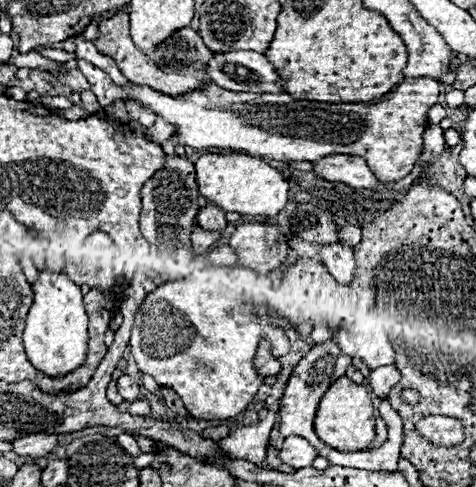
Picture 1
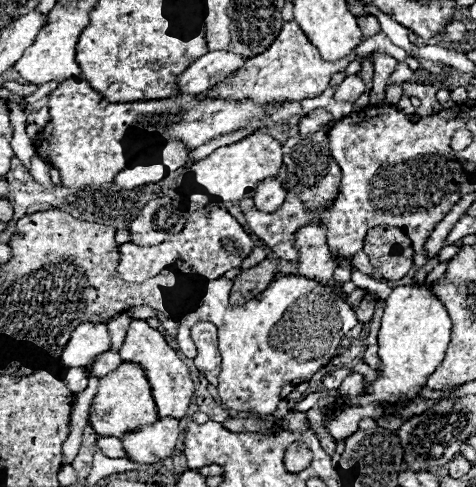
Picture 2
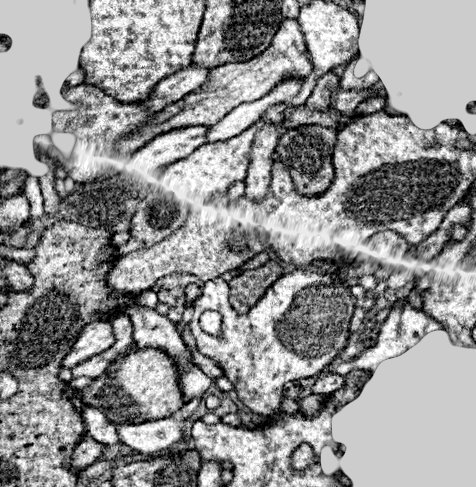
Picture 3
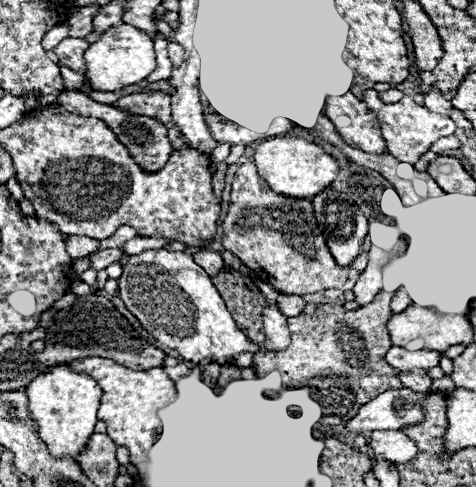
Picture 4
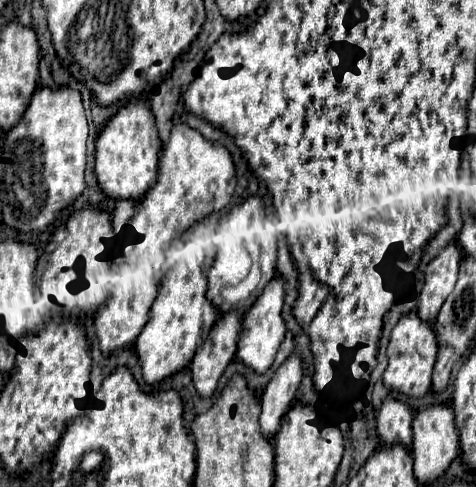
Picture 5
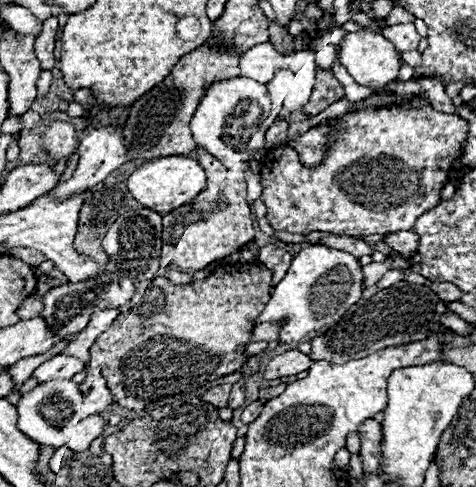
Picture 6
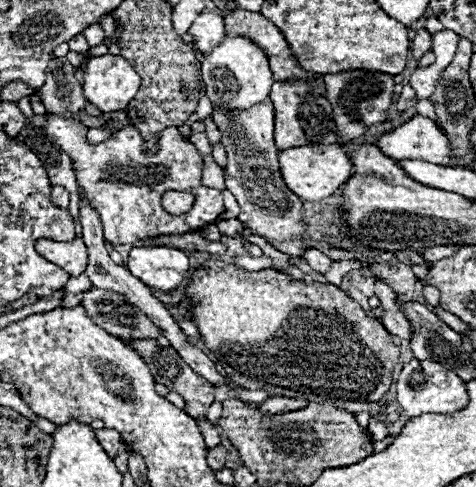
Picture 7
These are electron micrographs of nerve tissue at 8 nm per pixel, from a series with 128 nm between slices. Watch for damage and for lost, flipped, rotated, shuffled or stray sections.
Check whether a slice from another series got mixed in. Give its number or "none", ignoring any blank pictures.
5

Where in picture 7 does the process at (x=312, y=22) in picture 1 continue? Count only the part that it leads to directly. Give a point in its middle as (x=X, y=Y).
(x=324, y=6)

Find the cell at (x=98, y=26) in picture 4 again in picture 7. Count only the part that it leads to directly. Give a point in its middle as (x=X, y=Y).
(x=94, y=34)

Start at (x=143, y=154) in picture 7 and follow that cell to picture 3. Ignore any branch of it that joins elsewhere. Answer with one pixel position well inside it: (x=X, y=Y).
(x=395, y=174)

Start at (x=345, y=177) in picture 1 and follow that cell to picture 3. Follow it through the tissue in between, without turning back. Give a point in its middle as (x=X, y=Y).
(x=161, y=151)

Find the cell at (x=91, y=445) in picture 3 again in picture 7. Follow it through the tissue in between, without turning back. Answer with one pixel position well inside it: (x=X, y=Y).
(x=377, y=431)

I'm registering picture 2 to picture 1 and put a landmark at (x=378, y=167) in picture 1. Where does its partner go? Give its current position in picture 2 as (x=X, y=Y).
(x=101, y=173)

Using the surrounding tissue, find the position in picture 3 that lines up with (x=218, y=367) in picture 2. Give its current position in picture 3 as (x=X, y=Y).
(x=227, y=364)

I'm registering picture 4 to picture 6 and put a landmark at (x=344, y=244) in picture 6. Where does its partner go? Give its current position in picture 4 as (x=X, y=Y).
(x=135, y=244)

